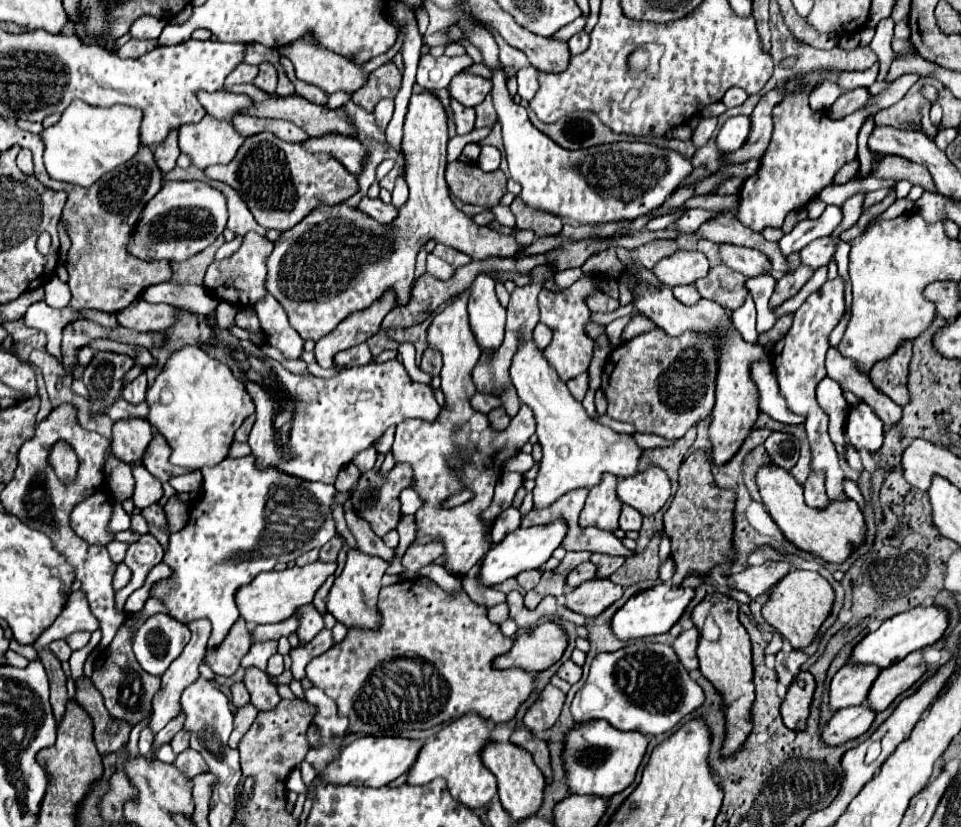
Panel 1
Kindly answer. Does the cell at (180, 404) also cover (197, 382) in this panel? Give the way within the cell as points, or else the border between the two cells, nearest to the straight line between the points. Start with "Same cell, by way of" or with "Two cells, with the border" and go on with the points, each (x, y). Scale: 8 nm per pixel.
Same cell, by way of (195, 399)

